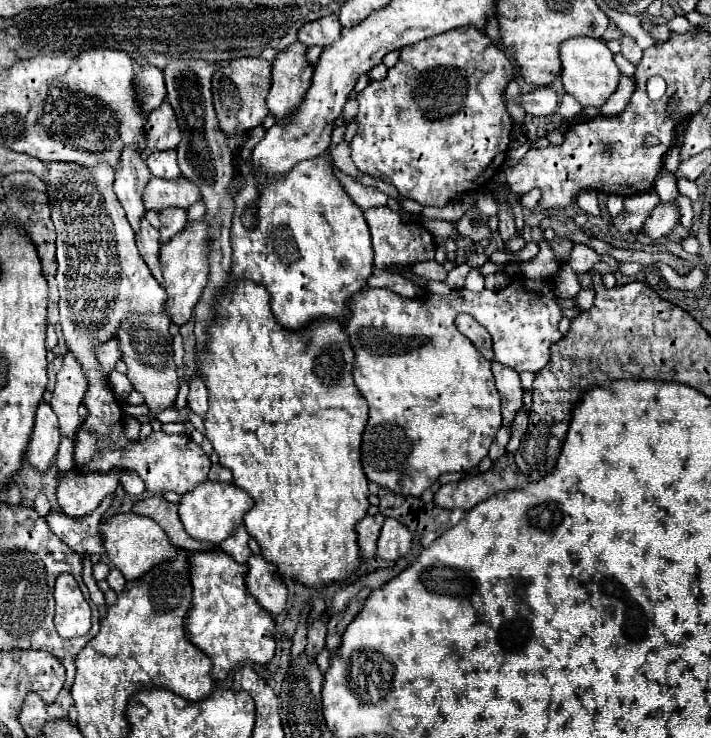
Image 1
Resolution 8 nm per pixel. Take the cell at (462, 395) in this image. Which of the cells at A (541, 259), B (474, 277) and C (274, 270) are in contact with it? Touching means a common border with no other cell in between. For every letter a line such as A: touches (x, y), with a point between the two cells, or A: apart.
A: touches (535, 278)
B: touches (472, 291)
C: touches (349, 301)

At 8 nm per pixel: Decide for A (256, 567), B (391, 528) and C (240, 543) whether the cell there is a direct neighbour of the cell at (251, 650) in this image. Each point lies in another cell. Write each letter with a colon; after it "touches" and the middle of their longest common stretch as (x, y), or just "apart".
A: touches (253, 597)
B: apart
C: touches (232, 556)

